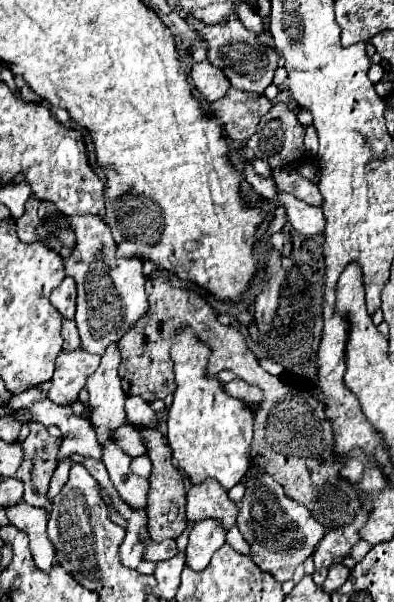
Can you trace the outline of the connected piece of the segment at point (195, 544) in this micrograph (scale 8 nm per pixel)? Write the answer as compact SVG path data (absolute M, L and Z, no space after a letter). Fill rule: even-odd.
M202 519L202 523L194 523L192 531L190 531L190 541L186 547L186 567L190 567L192 571L202 571L208 567L212 555L226 543L226 533L222 531L222 527L218 527L218 523L214 523L214 519Z

